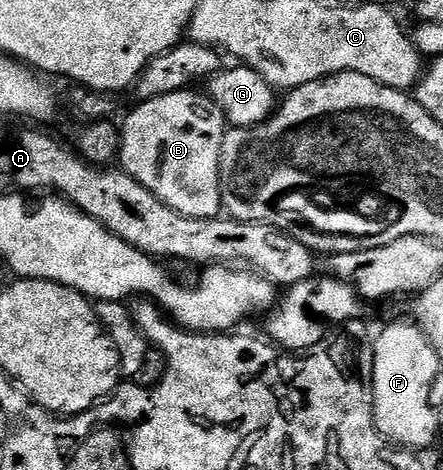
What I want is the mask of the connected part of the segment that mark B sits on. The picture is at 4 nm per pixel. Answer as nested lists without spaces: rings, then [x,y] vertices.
[[[183,90],[157,96],[151,100],[135,103],[135,108],[120,124],[121,167],[136,182],[140,182],[149,192],[156,194],[160,202],[172,206],[185,216],[213,220],[223,211],[222,188],[218,185],[218,167],[222,143],[228,131],[226,116],[211,100],[209,95],[197,96],[194,90]]]

